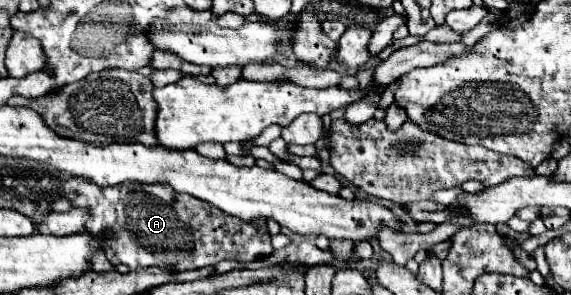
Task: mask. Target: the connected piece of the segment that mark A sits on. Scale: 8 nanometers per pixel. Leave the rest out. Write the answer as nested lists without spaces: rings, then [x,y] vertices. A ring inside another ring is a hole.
[[[69,176],[61,192],[73,202],[73,206],[85,206],[91,210],[91,218],[85,224],[87,232],[99,234],[103,228],[115,232],[113,238],[103,244],[107,260],[115,266],[125,264],[129,270],[159,266],[183,272],[213,266],[223,260],[249,264],[273,254],[271,236],[263,218],[255,222],[239,222],[239,218],[219,214],[215,206],[199,202],[189,194],[175,194],[165,184],[123,182],[123,186],[115,188],[97,188],[85,178]]]

